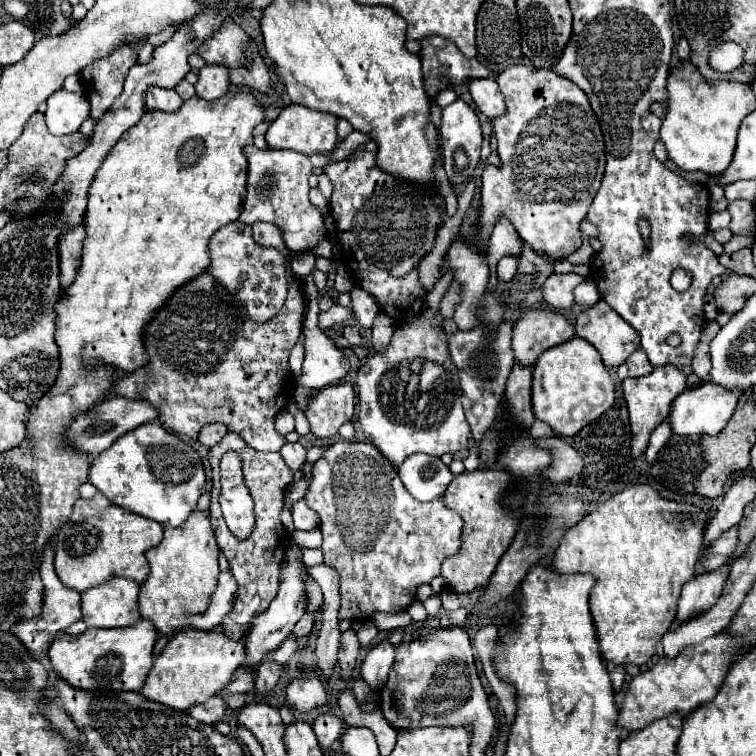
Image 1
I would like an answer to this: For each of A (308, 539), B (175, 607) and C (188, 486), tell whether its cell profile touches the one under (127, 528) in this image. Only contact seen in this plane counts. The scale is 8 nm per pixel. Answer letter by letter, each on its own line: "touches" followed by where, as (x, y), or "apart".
A: apart
B: touches (146, 552)
C: touches (137, 513)

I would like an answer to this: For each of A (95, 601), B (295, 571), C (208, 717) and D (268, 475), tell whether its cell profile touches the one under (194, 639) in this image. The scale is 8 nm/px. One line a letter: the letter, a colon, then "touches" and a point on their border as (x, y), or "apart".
A: apart
B: touches (245, 653)
C: touches (201, 702)
D: touches (228, 635)

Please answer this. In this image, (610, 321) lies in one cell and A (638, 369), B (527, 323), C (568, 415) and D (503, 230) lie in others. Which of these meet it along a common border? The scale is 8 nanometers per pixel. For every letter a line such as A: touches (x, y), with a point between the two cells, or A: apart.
A: touches (628, 356)
B: touches (574, 328)
C: touches (595, 348)
D: apart

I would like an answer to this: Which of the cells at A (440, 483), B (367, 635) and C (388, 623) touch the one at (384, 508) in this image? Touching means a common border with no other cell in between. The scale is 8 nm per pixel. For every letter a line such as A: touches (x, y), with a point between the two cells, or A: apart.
A: touches (410, 493)
B: touches (361, 618)
C: touches (385, 612)

